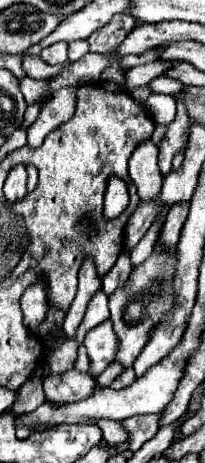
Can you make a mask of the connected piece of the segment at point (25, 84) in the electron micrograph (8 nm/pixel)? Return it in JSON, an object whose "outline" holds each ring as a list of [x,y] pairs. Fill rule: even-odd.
{"outline":[[[31,77],[19,79],[19,87],[21,87],[21,93],[23,93],[27,105],[31,105],[33,101],[39,101],[45,95],[45,85],[47,85],[47,81],[37,81]]]}

